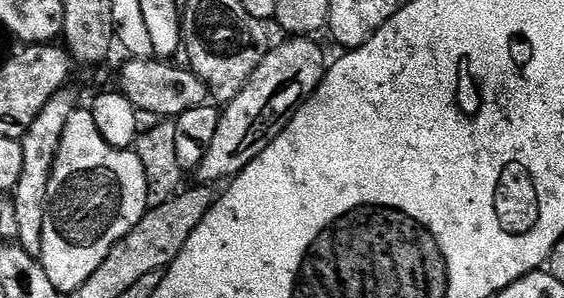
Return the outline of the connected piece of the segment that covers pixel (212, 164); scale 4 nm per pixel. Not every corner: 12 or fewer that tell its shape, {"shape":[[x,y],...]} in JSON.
{"shape":[[309,37],[270,46],[224,104],[196,169],[205,185],[255,161],[321,84]]}

